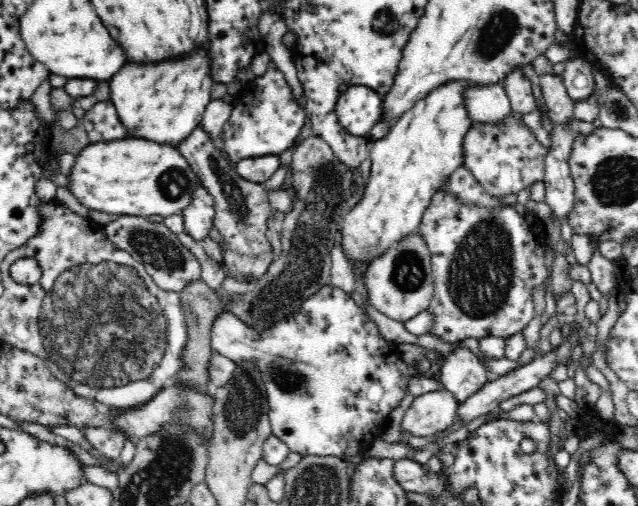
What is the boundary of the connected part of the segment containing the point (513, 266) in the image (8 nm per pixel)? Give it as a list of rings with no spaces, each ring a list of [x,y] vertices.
[[[436,192],[432,196],[430,205],[424,210],[420,225],[414,231],[416,235],[420,235],[423,238],[425,245],[428,247],[434,276],[434,295],[427,309],[432,314],[432,325],[428,329],[430,335],[450,344],[458,343],[467,337],[474,337],[478,340],[490,336],[507,338],[515,333],[522,332],[526,325],[534,319],[534,291],[548,277],[548,269],[546,268],[546,263],[544,263],[544,257],[546,257],[546,250],[549,249],[549,245],[545,240],[542,219],[529,212],[529,207],[514,203],[503,208],[486,209],[462,204],[458,198],[448,195],[446,192]]]

